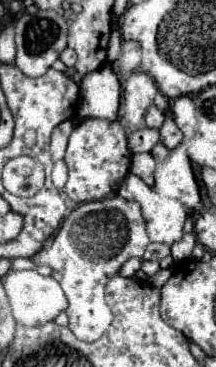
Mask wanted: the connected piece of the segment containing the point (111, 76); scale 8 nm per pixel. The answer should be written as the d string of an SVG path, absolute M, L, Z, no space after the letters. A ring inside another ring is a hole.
M106 63L98 71L84 75L80 83L78 121L82 119L118 119L120 81L114 69Z

